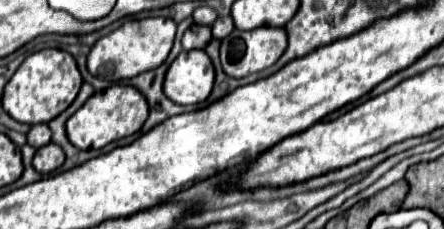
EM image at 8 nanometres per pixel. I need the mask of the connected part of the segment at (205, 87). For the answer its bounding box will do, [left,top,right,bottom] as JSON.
[163,50,215,106]

